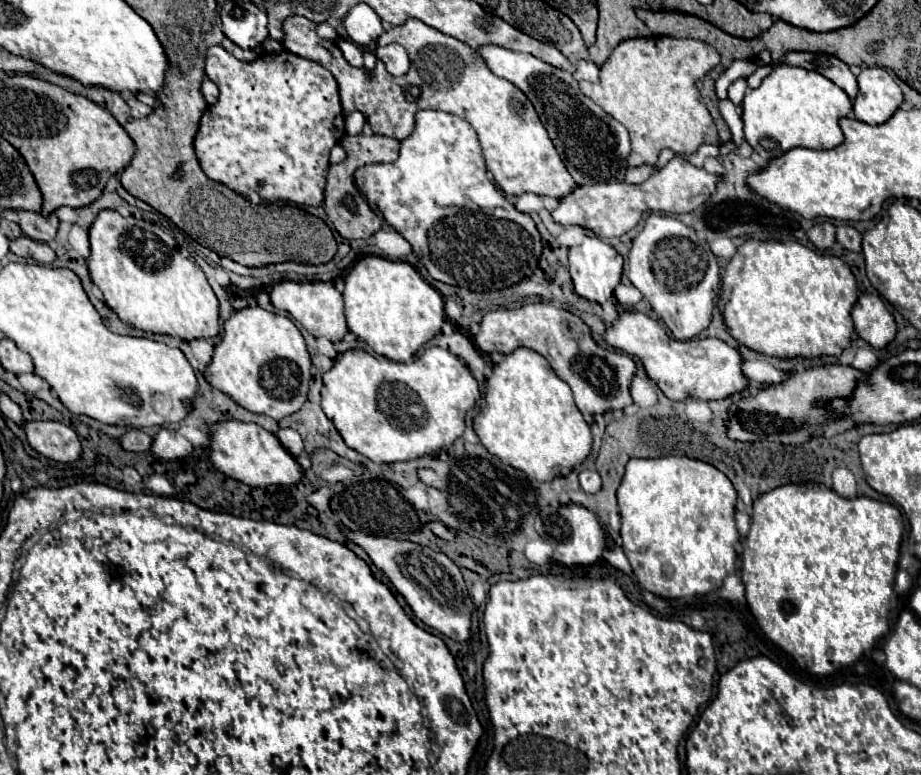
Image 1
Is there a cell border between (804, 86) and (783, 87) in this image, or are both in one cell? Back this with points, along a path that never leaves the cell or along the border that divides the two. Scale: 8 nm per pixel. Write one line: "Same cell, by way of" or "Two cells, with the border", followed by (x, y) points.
Same cell, by way of (793, 87)

